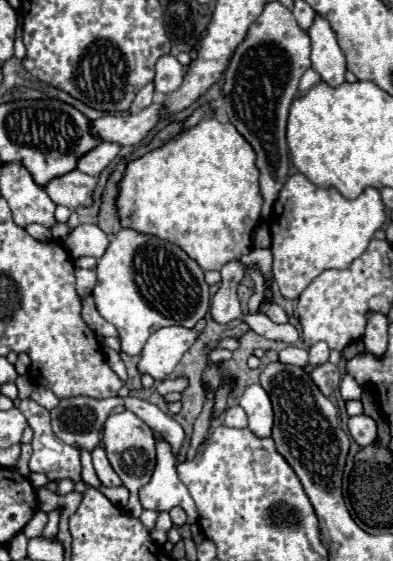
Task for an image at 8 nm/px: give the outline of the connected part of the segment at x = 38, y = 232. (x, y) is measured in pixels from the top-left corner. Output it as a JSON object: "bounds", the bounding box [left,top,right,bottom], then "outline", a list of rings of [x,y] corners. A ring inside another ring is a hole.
{"bounds":[24,223,52,241],"outline":[[[32,223],[32,225],[26,225],[24,229],[26,229],[34,239],[40,239],[40,241],[52,240],[50,229],[45,228],[44,225],[36,225],[36,223]]]}

